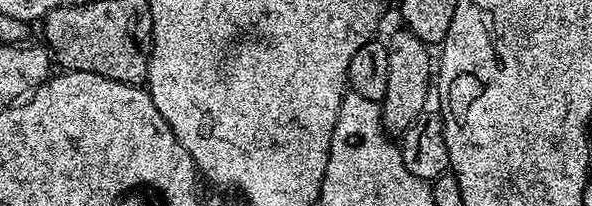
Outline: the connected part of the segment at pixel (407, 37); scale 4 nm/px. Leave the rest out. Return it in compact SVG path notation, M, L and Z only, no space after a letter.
M398 28L386 42L388 51L388 92L384 92L382 101L382 127L391 136L406 133L421 114L427 113L426 101L432 94L432 50L411 30Z

